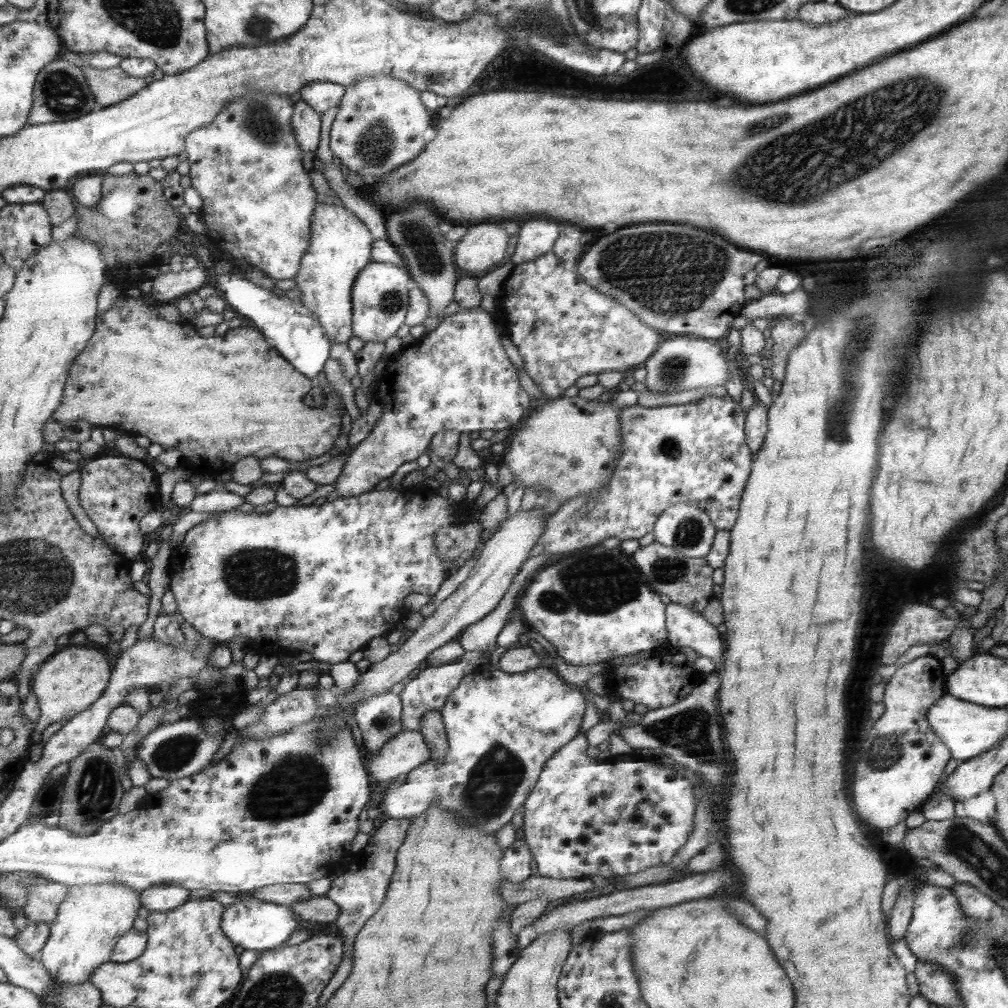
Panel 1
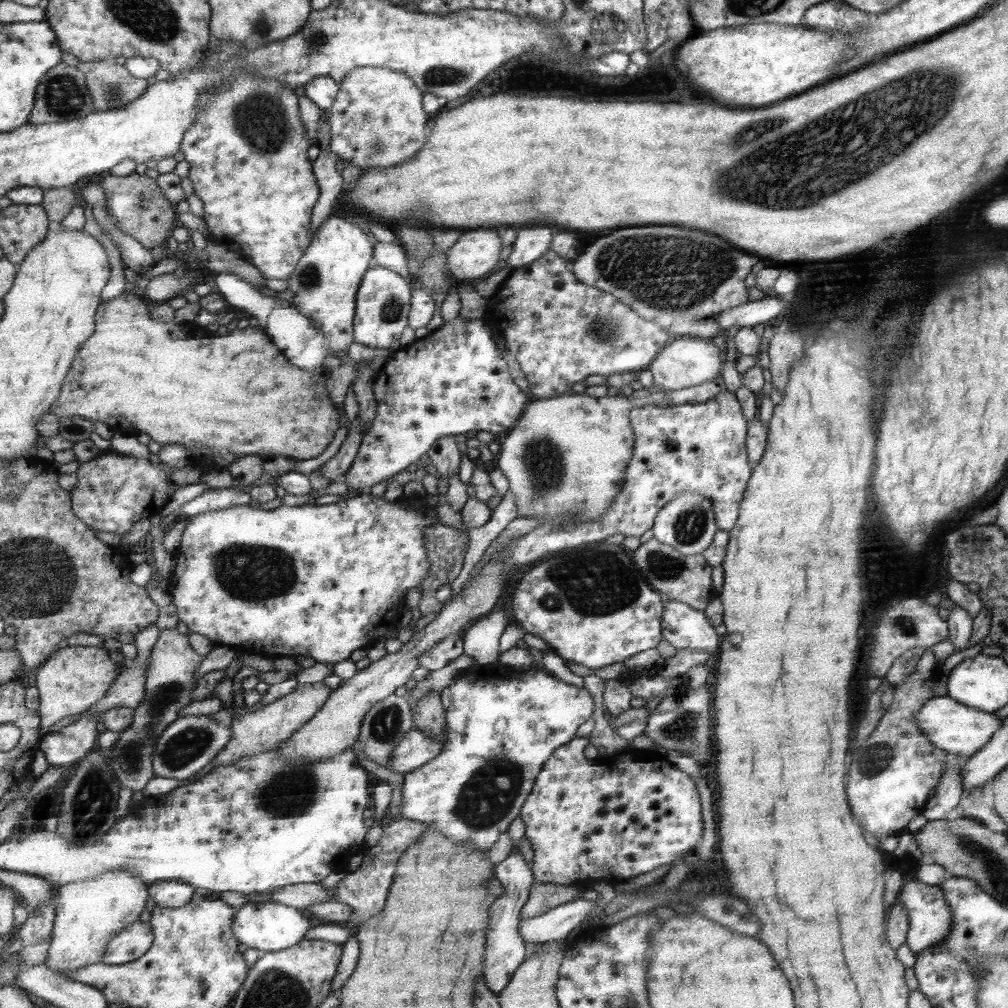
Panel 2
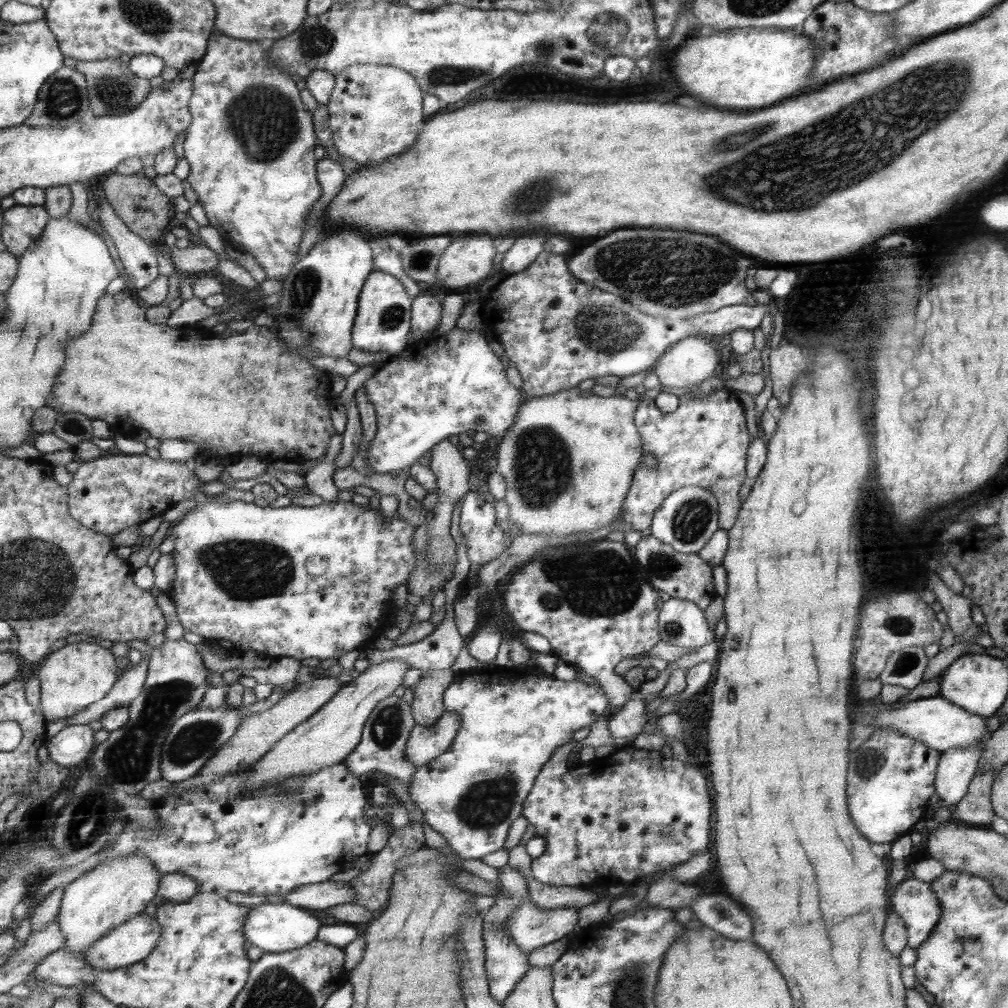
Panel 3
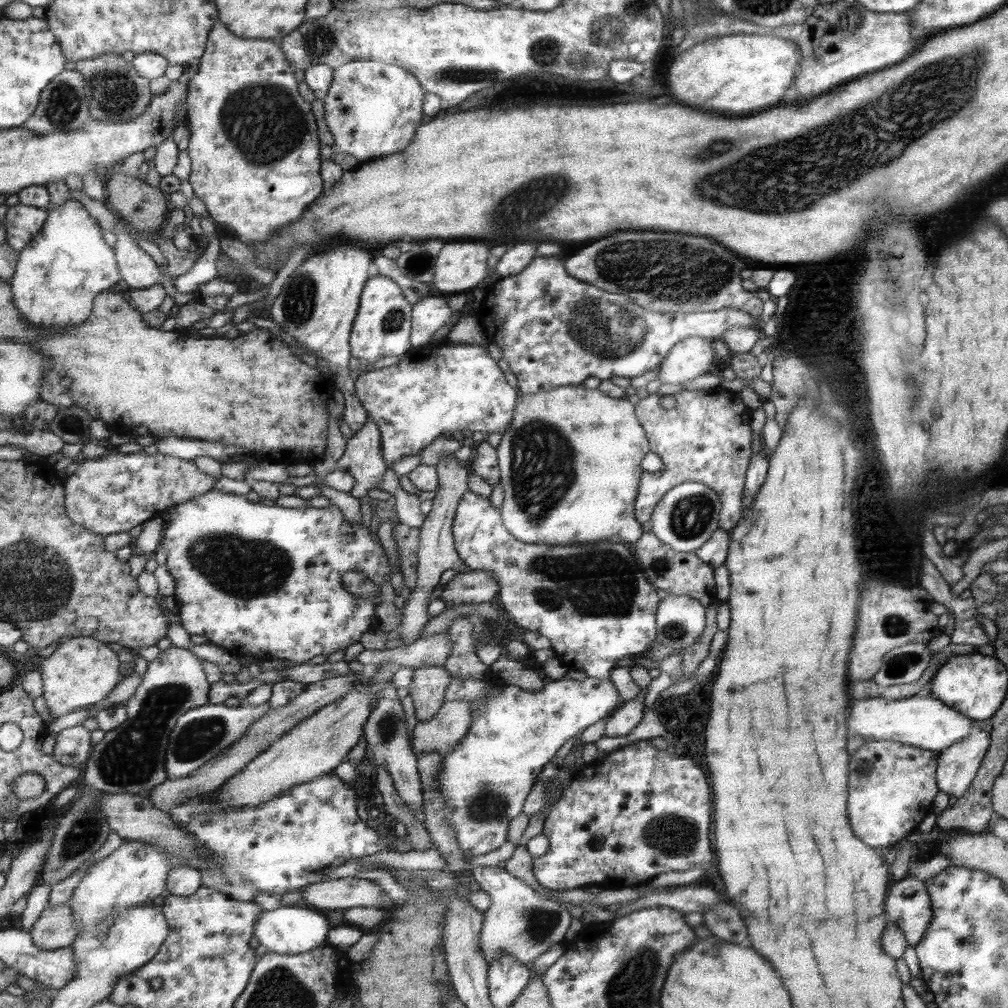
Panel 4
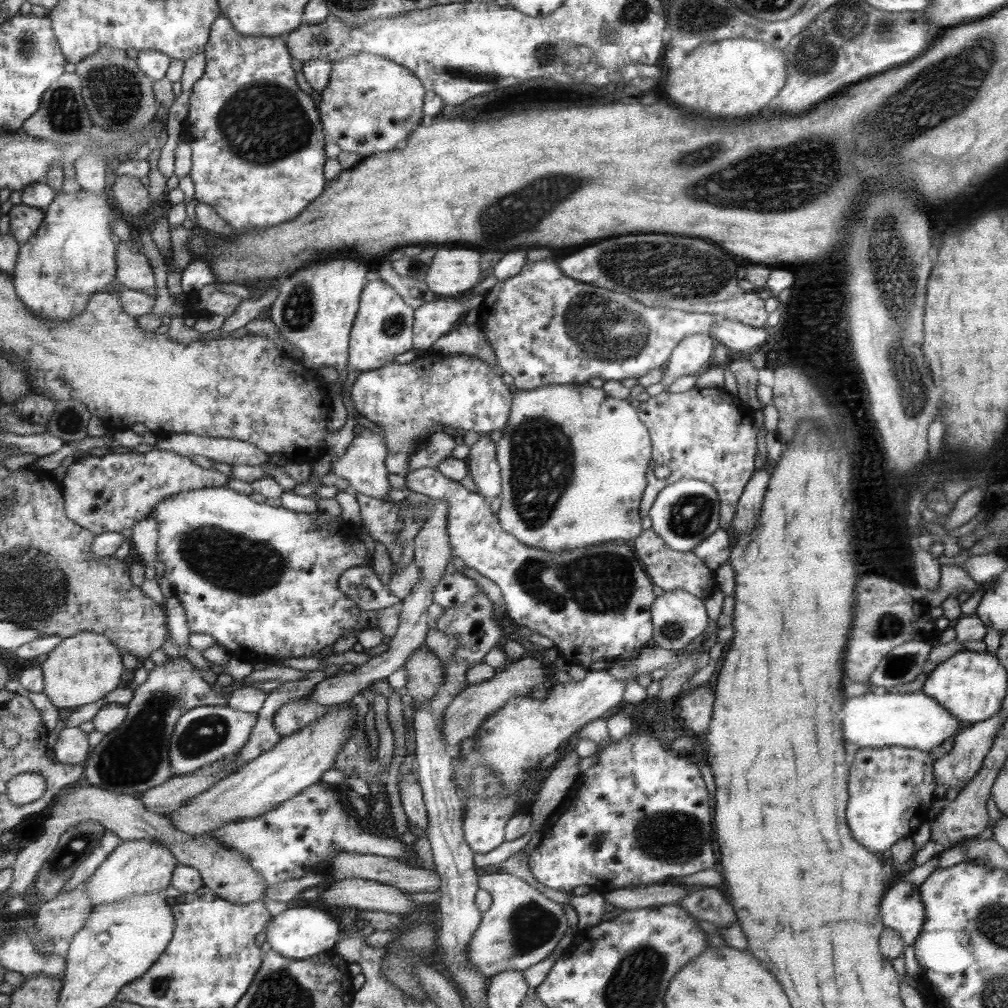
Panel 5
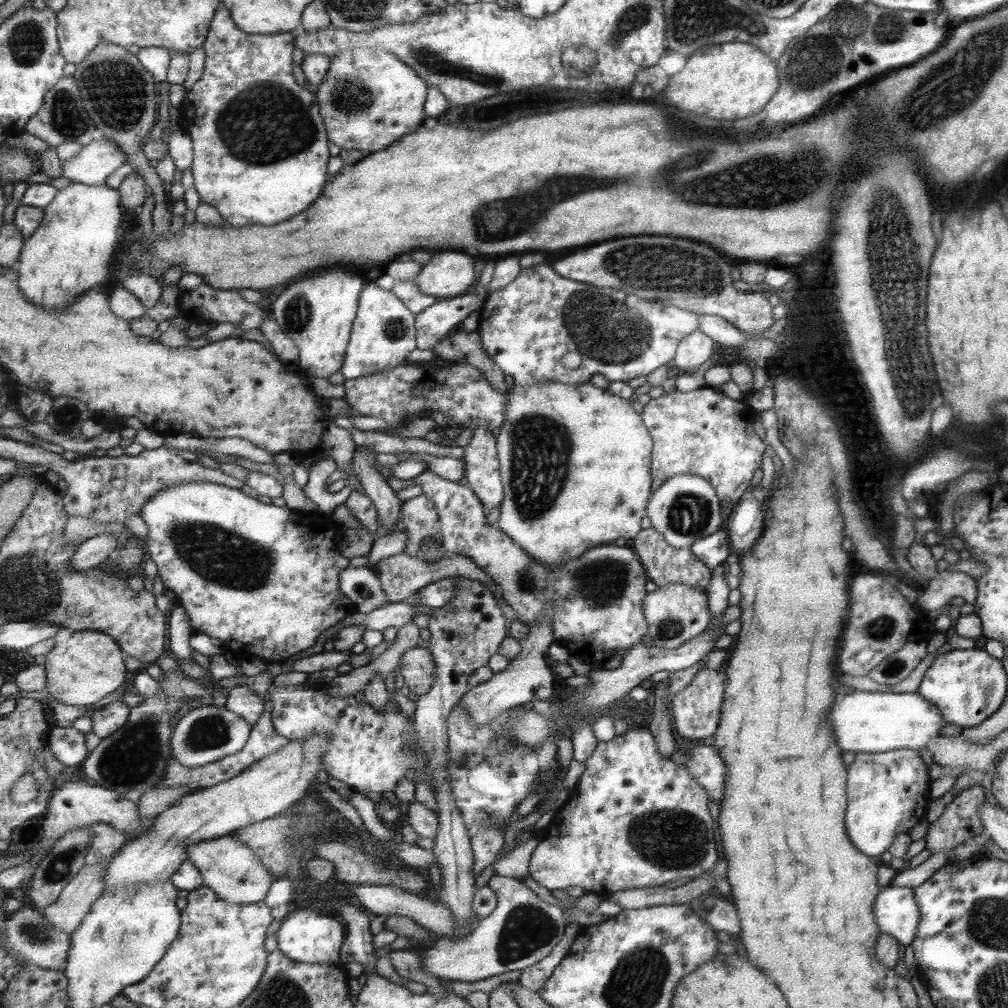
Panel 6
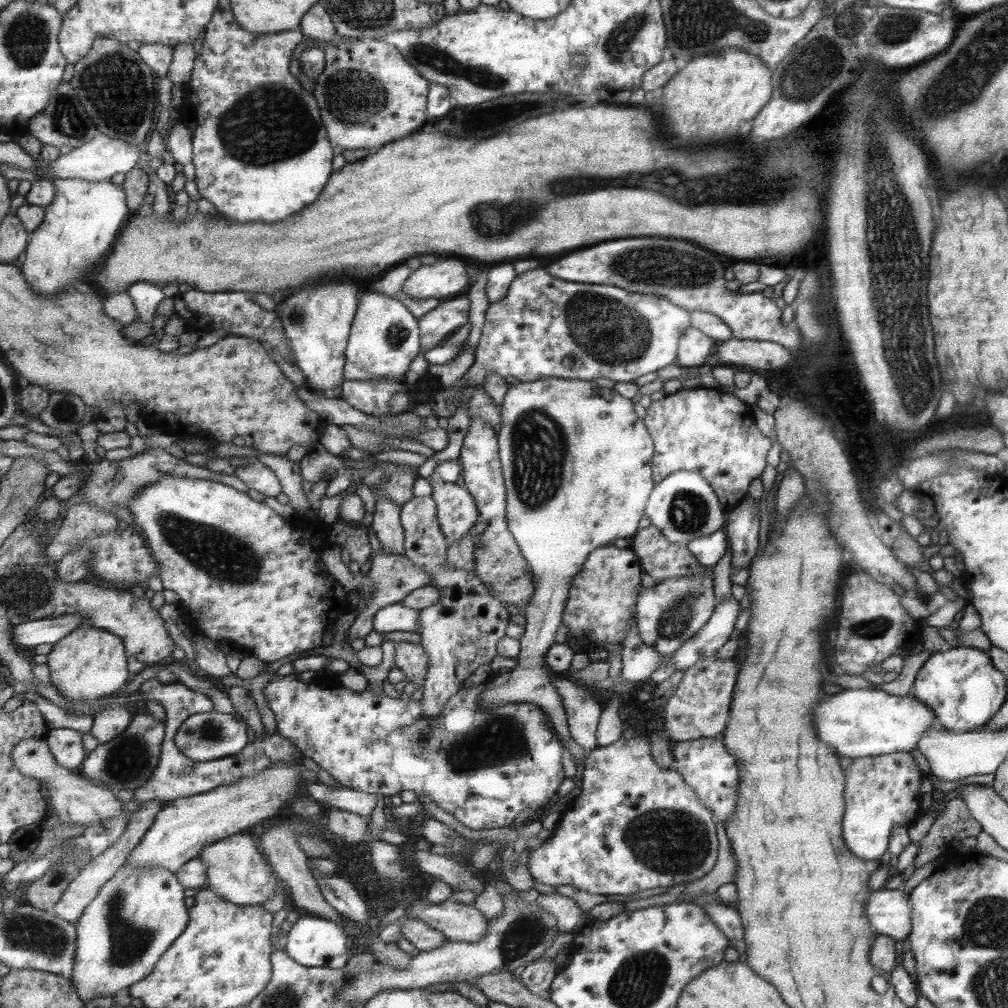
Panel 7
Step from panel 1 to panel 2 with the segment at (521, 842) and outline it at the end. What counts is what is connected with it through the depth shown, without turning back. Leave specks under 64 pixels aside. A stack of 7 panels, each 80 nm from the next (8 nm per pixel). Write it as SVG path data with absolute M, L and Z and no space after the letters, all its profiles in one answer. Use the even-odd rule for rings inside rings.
M511 851L508 856L494 865L495 878L503 885L504 893L495 898L489 906L488 928L486 929L486 950L484 950L483 979L486 986L497 996L507 984L517 965L525 958L524 940L521 938L519 912L527 900L530 886L534 882L532 870L525 864L519 851Z

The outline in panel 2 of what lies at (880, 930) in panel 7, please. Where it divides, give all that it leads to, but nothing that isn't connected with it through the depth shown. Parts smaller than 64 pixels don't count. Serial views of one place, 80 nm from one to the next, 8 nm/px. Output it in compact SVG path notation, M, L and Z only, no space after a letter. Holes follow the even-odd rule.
M909 881L901 887L897 903L901 903L901 908L907 912L908 929L904 943L911 952L917 954L927 948L934 948L950 934L951 906L948 905L944 892L938 886L927 886L927 883Z

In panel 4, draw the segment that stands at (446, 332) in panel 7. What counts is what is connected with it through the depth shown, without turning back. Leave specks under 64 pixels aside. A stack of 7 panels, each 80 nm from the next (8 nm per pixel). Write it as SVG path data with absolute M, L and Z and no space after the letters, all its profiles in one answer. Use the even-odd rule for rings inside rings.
M427 296L414 304L411 310L411 346L413 350L425 347L431 342L433 334L449 318L450 308L441 299Z

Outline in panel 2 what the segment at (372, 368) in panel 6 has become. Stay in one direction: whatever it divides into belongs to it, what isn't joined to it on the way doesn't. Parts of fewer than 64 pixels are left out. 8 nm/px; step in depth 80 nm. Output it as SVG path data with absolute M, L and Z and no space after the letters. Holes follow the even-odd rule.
M373 265L363 273L355 294L355 316L353 318L353 339L369 348L386 348L398 340L409 316L409 292L411 286L397 271Z

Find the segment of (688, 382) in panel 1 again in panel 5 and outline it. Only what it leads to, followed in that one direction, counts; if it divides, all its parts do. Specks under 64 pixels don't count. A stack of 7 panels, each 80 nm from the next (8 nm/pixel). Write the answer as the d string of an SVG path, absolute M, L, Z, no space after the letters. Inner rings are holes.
M692 334L683 337L674 346L665 366L662 367L661 384L667 386L671 380L680 376L697 374L703 370L703 366L712 358L713 339L709 334Z

